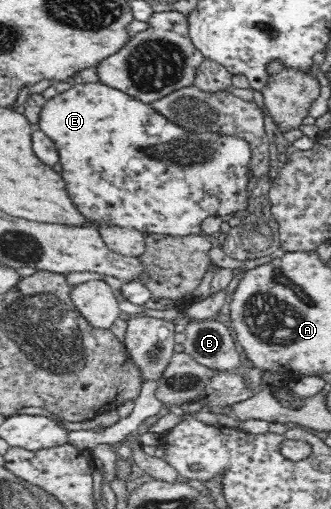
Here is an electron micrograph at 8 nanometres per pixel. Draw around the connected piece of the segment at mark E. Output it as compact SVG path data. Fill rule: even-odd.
M101 82L78 84L47 99L37 123L39 131L59 148L63 178L73 204L85 218L103 226L130 227L144 234L187 236L200 234L207 216L238 214L247 207L251 150L242 138L188 132L148 104Z

